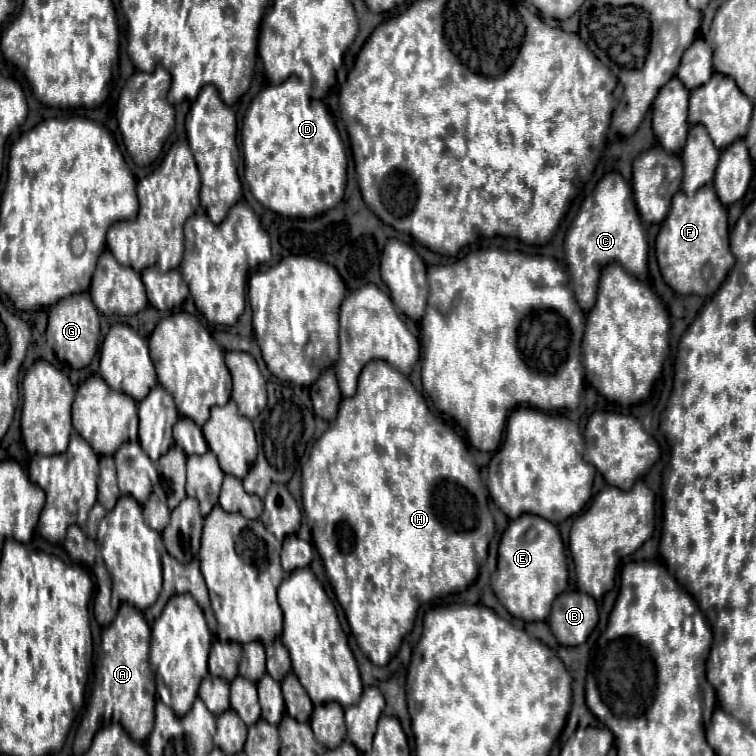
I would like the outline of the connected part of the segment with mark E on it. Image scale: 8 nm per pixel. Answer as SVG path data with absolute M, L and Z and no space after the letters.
M533 514L509 522L499 542L499 566L491 588L511 616L527 622L545 620L553 600L567 588L567 576L567 558L555 524Z

